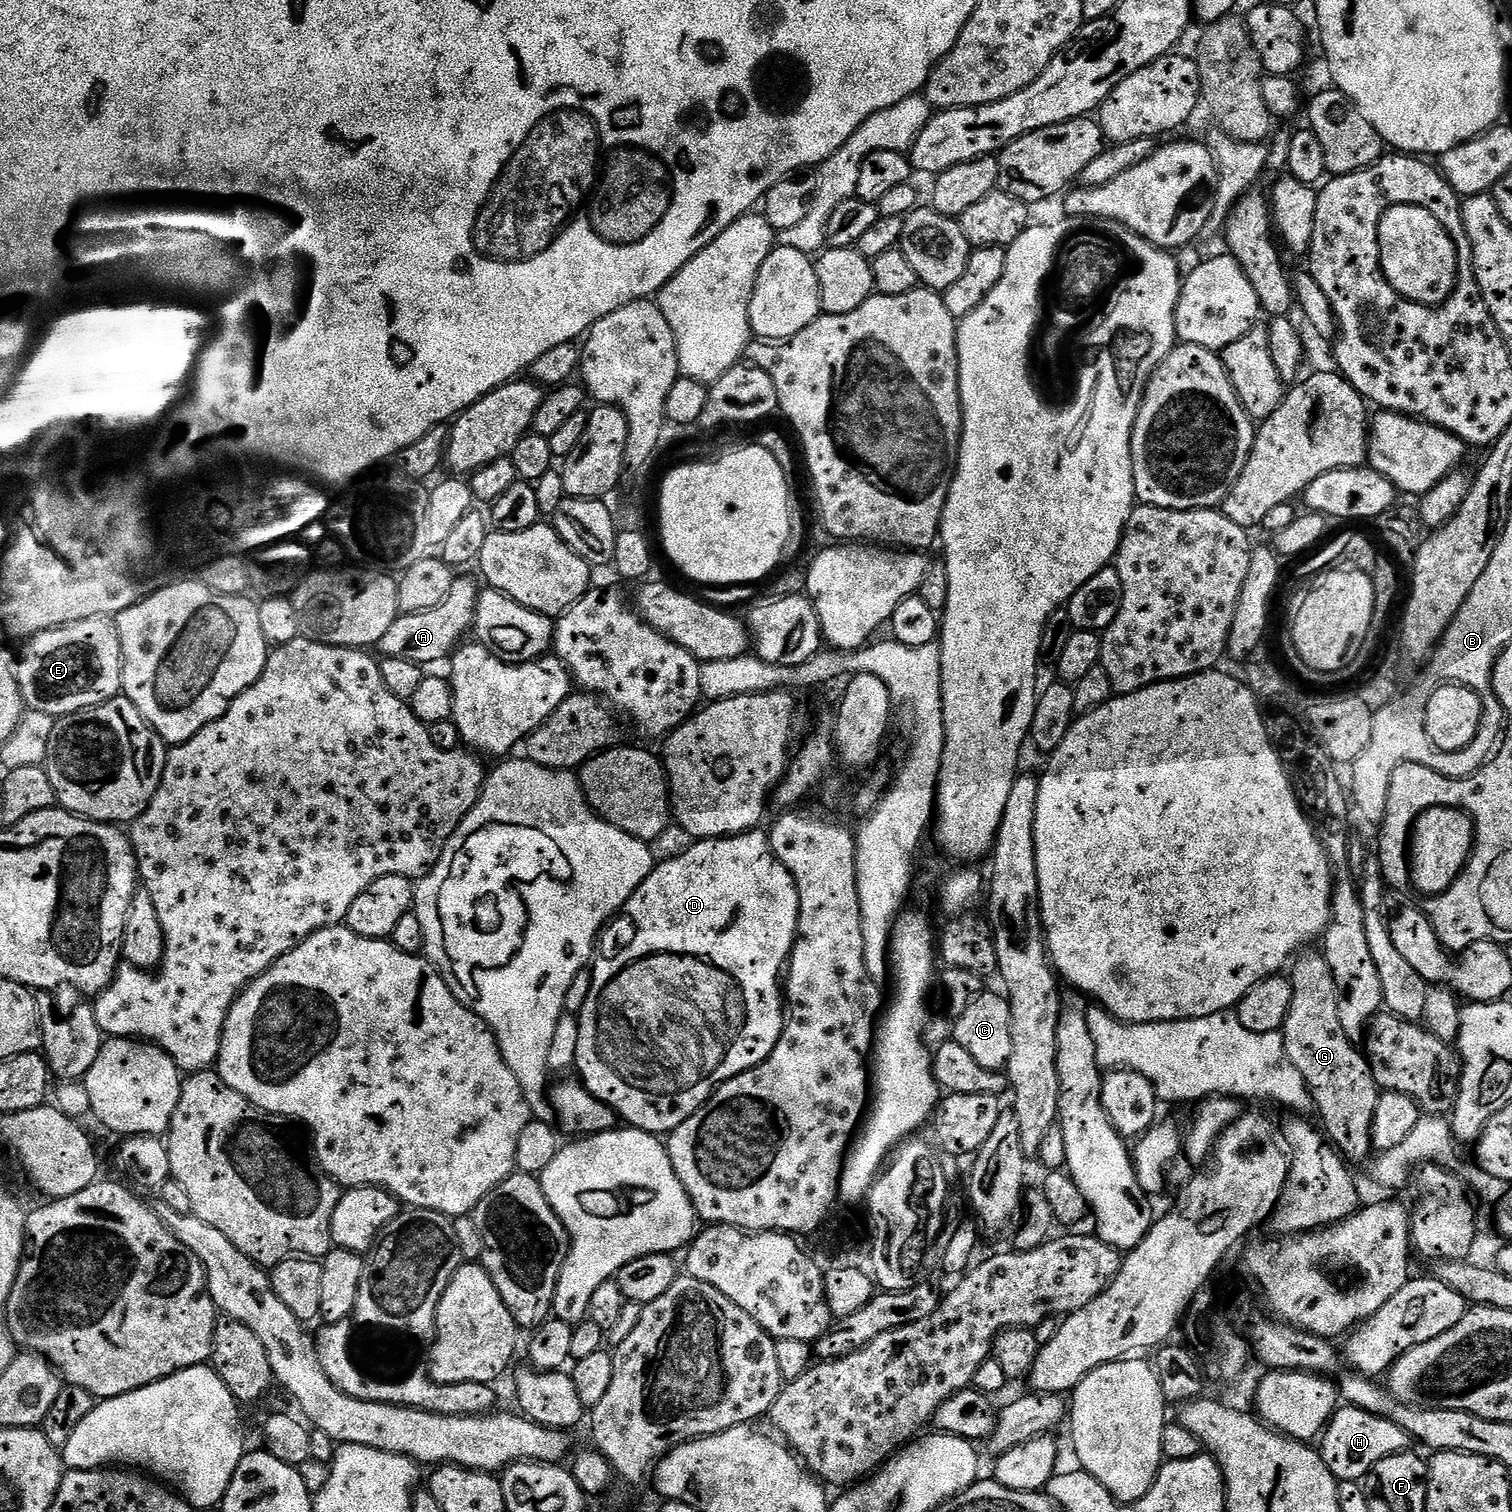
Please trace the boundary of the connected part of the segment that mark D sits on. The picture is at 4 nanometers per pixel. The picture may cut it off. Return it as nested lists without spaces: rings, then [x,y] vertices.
[[[760,831],[743,832],[737,836],[720,836],[716,840],[696,840],[690,846],[690,850],[686,850],[686,854],[678,854],[678,858],[659,861],[653,867],[652,873],[646,878],[646,882],[642,882],[642,886],[638,886],[638,890],[634,890],[634,894],[626,901],[619,915],[601,931],[598,937],[598,947],[594,952],[594,963],[590,968],[592,974],[590,994],[586,998],[586,1006],[582,1006],[582,1010],[578,1014],[580,1033],[578,1034],[578,1054],[576,1055],[574,1068],[575,1071],[580,1071],[578,1073],[578,1079],[581,1084],[586,1086],[586,1090],[590,1090],[590,1094],[594,1094],[594,1098],[602,1101],[607,1108],[615,1110],[617,1117],[627,1127],[637,1128],[643,1132],[651,1132],[653,1134],[671,1134],[675,1128],[682,1126],[682,1122],[686,1122],[686,1118],[690,1118],[690,1114],[698,1111],[712,1097],[712,1093],[720,1085],[725,1084],[730,1078],[734,1078],[738,1074],[742,1074],[746,1070],[750,1070],[754,1066],[761,1064],[774,1050],[774,1046],[778,1046],[786,1019],[786,1000],[782,995],[782,973],[785,971],[788,957],[792,955],[792,947],[796,944],[796,931],[798,930],[798,922],[800,921],[800,895],[798,894],[798,886],[794,882],[790,870],[786,870],[786,866],[782,866],[782,862],[778,862],[778,858],[772,849],[769,833],[767,831]]]

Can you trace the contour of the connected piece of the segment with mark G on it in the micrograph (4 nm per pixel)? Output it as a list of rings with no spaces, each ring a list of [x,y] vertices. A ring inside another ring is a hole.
[[[1301,951],[1290,964],[1292,1001],[1290,1014],[1286,1014],[1286,1022],[1282,1029],[1286,1042],[1286,1054],[1302,1074],[1308,1093],[1314,1098],[1316,1112],[1321,1120],[1319,1123],[1327,1139],[1345,1161],[1364,1160],[1368,1155],[1371,1157],[1374,1152],[1372,1123],[1381,1089],[1376,1087],[1376,1079],[1372,1076],[1372,1067],[1368,1065],[1367,1055],[1361,1049],[1359,1052],[1356,1049],[1357,1045],[1346,1034],[1346,1030],[1342,1030],[1342,1022],[1338,1019],[1338,990],[1334,982],[1334,974],[1330,974],[1330,966],[1326,962],[1323,951],[1312,951]]]

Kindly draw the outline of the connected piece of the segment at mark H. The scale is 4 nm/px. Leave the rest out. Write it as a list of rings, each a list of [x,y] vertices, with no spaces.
[[[1351,1406],[1337,1407],[1318,1444],[1320,1457],[1335,1474],[1337,1481],[1363,1481],[1371,1473],[1372,1467],[1378,1462],[1382,1462],[1382,1458],[1390,1458],[1399,1452],[1407,1452],[1409,1448],[1410,1438],[1406,1434],[1406,1430],[1402,1430],[1402,1426],[1381,1416],[1370,1414],[1361,1408]]]

